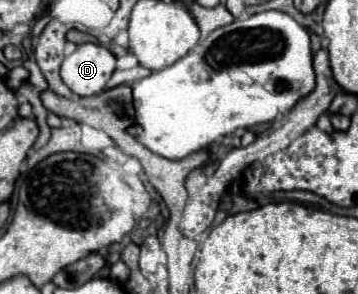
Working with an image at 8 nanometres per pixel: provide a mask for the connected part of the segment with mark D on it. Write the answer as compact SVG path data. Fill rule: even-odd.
M96 43L78 45L62 63L62 81L80 97L104 91L110 75L116 69L116 57L110 49Z

